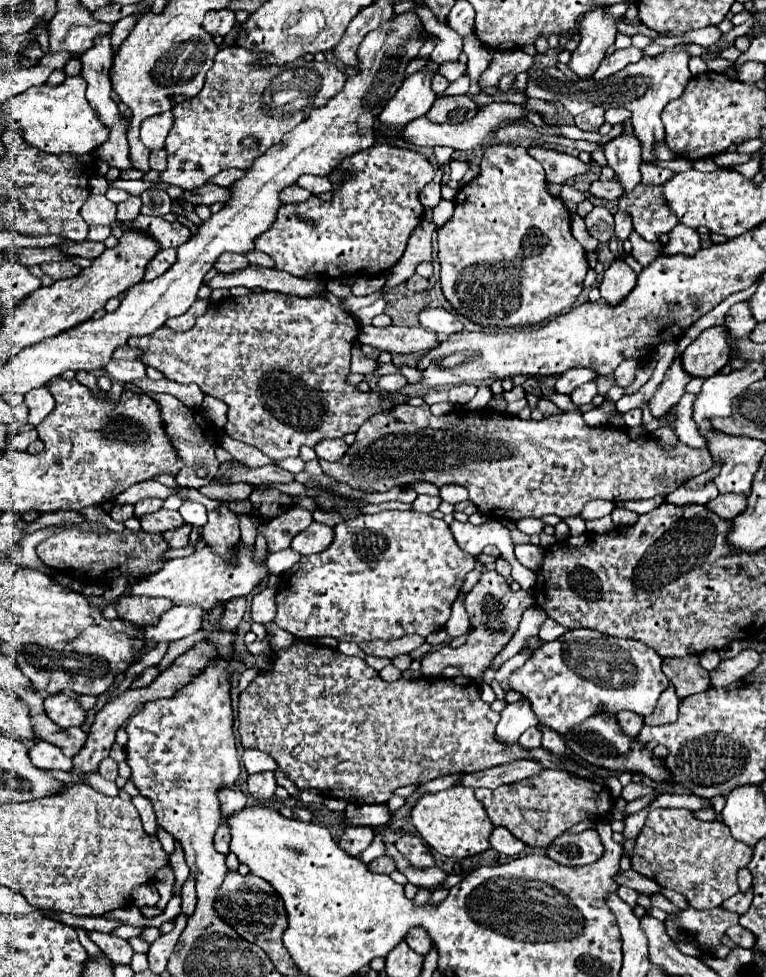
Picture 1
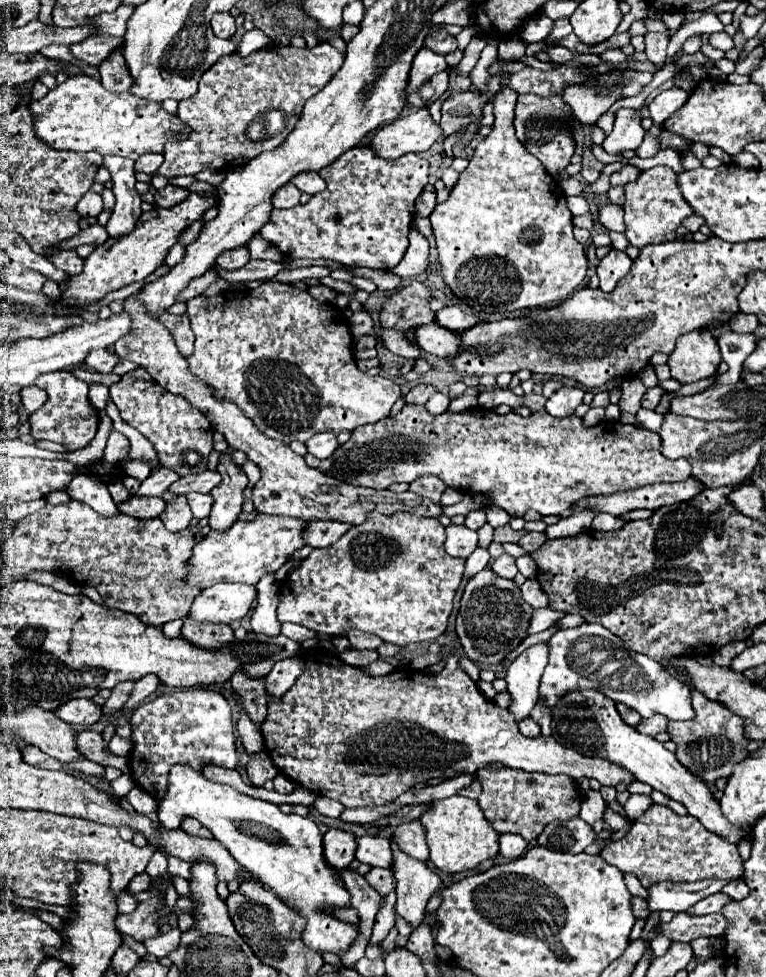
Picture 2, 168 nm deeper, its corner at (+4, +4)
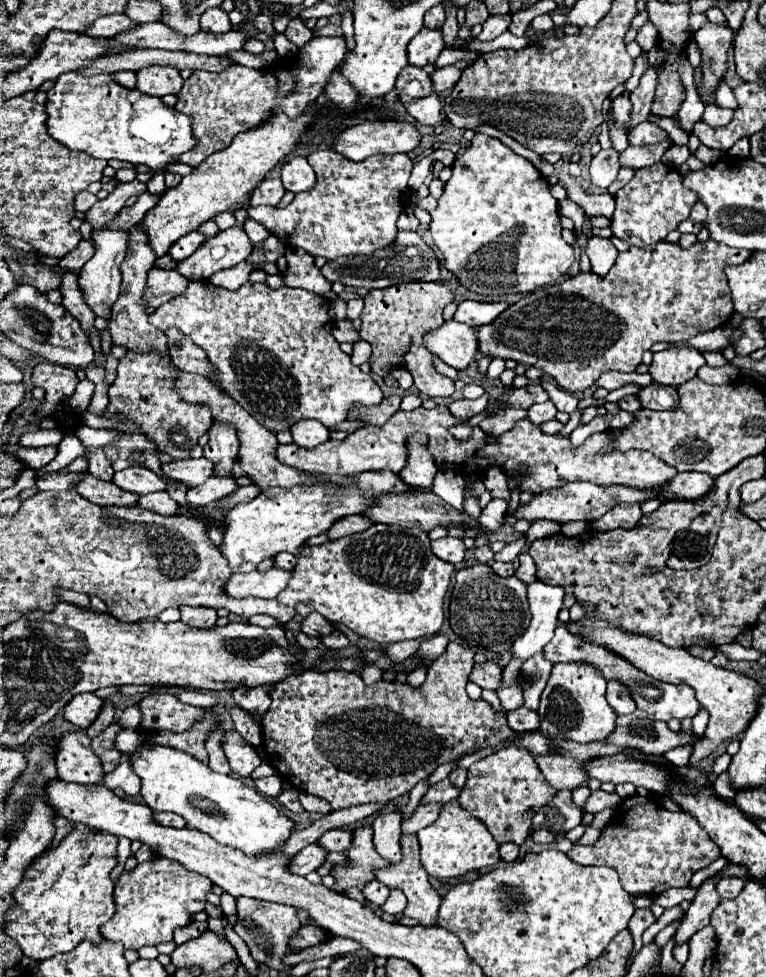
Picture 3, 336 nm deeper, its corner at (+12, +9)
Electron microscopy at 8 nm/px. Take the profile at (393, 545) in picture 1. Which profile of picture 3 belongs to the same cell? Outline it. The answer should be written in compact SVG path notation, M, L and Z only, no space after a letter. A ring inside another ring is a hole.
M373 524L365 532L331 540L321 546L303 548L295 566L295 574L289 586L279 592L277 600L293 608L307 600L329 622L341 622L355 634L387 646L393 642L413 640L439 632L443 624L443 596L447 592L453 570L453 564L439 560L431 552L429 536L423 530Z

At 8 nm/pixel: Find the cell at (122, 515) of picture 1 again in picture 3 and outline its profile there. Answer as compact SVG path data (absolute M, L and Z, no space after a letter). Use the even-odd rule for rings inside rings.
M85 446L85 452L81 456L87 460L87 470L91 474L95 474L97 478L107 480L107 482L113 478L113 468L111 468L111 462L109 462L107 454L103 452L103 448L87 448Z

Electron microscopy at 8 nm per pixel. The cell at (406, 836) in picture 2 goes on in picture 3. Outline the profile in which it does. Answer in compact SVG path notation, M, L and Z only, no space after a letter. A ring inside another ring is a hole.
M421 804L409 820L403 820L403 824L401 824L403 832L419 832L421 828L429 826L431 822L437 820L441 808L443 808L443 804Z

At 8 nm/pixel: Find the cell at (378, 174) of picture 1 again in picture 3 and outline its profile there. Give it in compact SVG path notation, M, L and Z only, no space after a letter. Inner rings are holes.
M315 150L307 160L317 174L317 184L307 192L295 194L295 200L285 208L247 206L253 220L261 222L283 244L303 248L311 256L325 256L327 260L371 254L395 240L395 222L411 198L407 180L413 162L407 154L371 156L363 162L351 162L335 150Z

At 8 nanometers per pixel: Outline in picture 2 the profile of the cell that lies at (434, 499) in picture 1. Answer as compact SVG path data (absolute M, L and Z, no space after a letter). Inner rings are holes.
M423 475L419 479L415 479L409 489L415 493L415 495L423 495L425 499L431 499L435 503L439 503L441 499L441 493L445 491L445 483L433 475Z

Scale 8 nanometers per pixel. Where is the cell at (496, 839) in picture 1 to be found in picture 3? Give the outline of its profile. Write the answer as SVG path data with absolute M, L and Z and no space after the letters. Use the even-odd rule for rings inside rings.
M507 842L507 844L501 844L499 852L501 852L501 858L503 858L503 862L507 862L507 864L515 862L515 860L521 856L521 848L519 848L519 846L515 846L515 844L511 844L511 842Z

